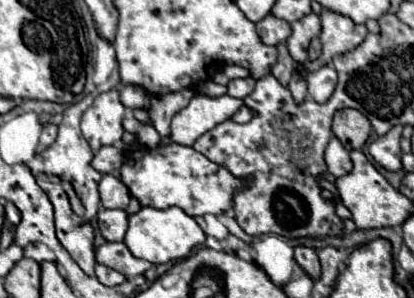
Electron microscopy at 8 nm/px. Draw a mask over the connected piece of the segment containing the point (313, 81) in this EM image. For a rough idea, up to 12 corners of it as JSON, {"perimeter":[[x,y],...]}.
{"perimeter":[[322,66],[306,74],[308,96],[328,102],[336,88],[336,70]]}

